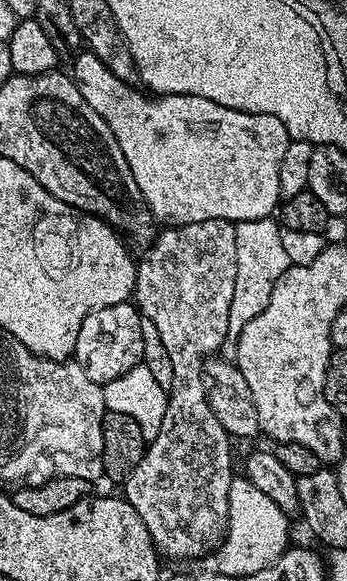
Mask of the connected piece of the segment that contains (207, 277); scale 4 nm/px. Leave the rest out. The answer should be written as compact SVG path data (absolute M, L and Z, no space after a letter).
M217 218L216 220L200 220L196 224L184 224L183 226L171 225L169 229L164 231L163 234L161 231L146 248L148 249L146 255L137 259L136 280L134 281L132 298L143 319L156 324L156 332L160 332L160 340L163 342L172 363L172 388L166 396L164 424L160 424L160 432L156 432L156 436L149 439L146 454L140 460L140 464L136 464L134 471L124 480L124 486L126 486L124 497L128 504L132 504L132 508L136 508L136 512L140 512L140 520L144 520L154 545L158 548L159 555L166 557L167 554L170 558L202 558L205 554L206 557L213 555L214 551L222 545L222 541L226 539L226 529L228 528L228 492L235 485L234 458L230 455L232 438L226 434L215 413L212 412L212 407L210 407L208 402L208 394L205 392L204 370L207 359L219 353L228 331L228 316L231 311L232 294L235 291L237 272L236 226L233 222Z

